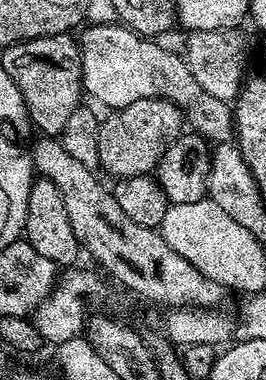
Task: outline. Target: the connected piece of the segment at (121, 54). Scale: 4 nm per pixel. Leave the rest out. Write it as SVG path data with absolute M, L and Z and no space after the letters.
M113 22L107 24L91 24L87 26L87 30L83 33L82 37L79 36L79 43L81 45L80 59L82 61L83 67L83 85L85 94L88 94L94 97L98 102L108 106L108 109L120 110L124 108L126 105L133 104L134 101L146 100L146 99L156 99L156 98L164 98L170 100L175 104L176 107L183 112L185 117L185 122L189 125L189 128L195 133L200 134L209 142L212 143L221 143L221 142L231 142L233 140L235 134L235 110L233 104L229 100L225 100L222 98L211 97L208 91L203 90L200 85L198 85L196 79L193 77L191 64L188 63L186 59L179 53L174 53L172 50L162 47L161 42L152 40L147 36L142 36L137 34L136 32L130 30L128 27L125 27L124 24Z

